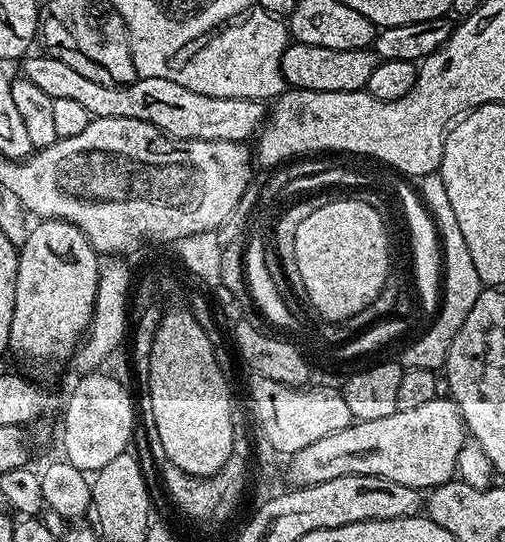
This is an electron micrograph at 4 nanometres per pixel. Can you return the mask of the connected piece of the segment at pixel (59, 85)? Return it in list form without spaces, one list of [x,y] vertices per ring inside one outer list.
[[[49,55],[34,56],[27,56],[21,62],[21,76],[36,83],[36,87],[40,87],[40,91],[44,91],[44,95],[48,95],[53,101],[72,99],[82,104],[90,112],[91,118],[140,119],[182,141],[208,139],[246,143],[250,136],[251,140],[261,130],[268,116],[266,101],[208,97],[196,91],[188,91],[188,87],[180,87],[180,83],[172,83],[172,79],[159,77],[139,77],[130,85],[92,83],[92,79],[78,74],[75,69],[68,67],[68,63],[60,63],[60,59]]]

